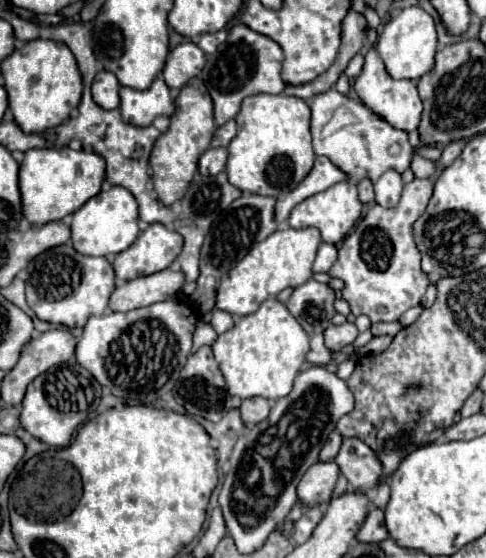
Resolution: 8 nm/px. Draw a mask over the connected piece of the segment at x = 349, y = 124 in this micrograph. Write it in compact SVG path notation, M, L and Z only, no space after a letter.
M329 89L313 97L309 107L315 155L329 157L333 165L337 165L349 177L349 181L359 183L361 179L369 179L375 183L389 169L395 169L397 173L409 169L417 149L411 147L407 133L389 125L367 105Z

